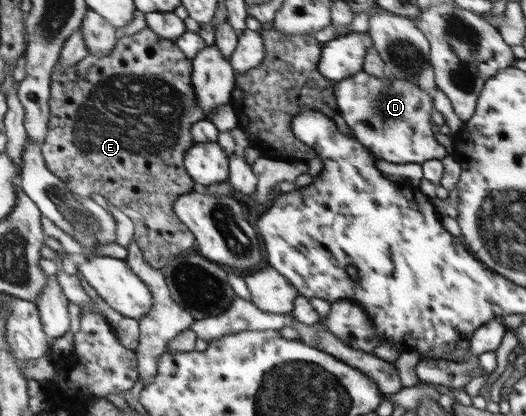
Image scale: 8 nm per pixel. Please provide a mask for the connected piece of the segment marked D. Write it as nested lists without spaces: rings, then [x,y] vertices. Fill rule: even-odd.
[[[363,70],[335,83],[341,113],[355,137],[359,137],[373,155],[392,164],[421,164],[442,160],[447,153],[433,139],[429,129],[432,97],[407,80],[377,78]]]

